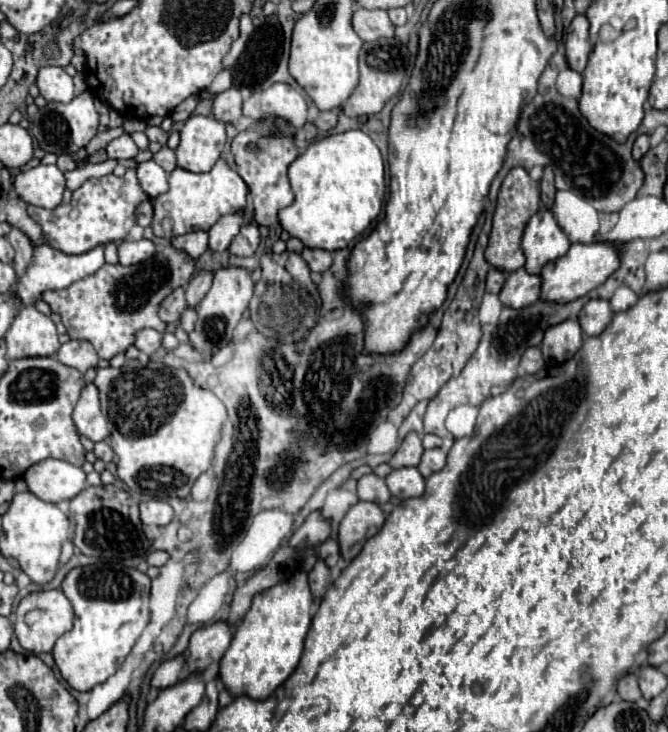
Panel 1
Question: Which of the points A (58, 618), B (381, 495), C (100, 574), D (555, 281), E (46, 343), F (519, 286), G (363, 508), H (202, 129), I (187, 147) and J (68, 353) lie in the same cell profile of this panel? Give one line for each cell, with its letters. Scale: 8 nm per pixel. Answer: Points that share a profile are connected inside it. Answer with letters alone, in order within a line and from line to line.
A
B
C
D
E
F
G
H I
J

